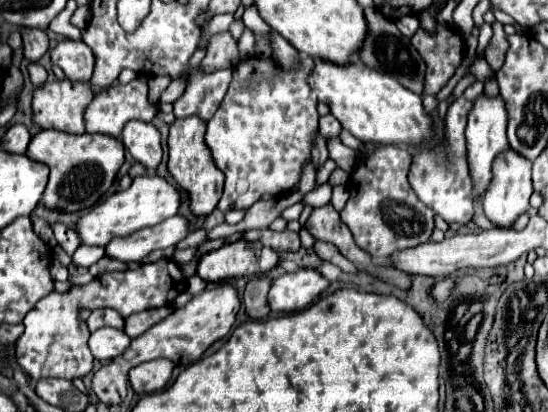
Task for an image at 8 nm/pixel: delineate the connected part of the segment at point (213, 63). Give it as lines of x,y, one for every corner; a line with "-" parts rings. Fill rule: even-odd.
221,33
211,39
207,47
207,55
201,61
203,73
213,73
217,69
233,69
239,61
237,41
231,37
231,33

